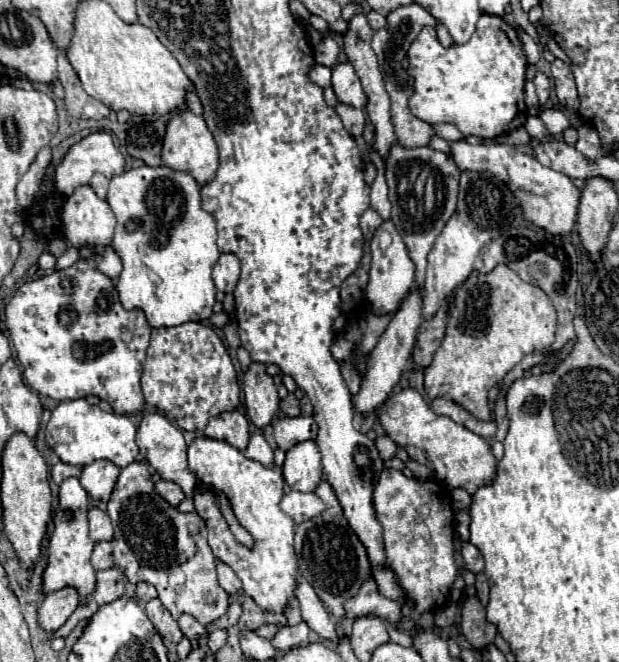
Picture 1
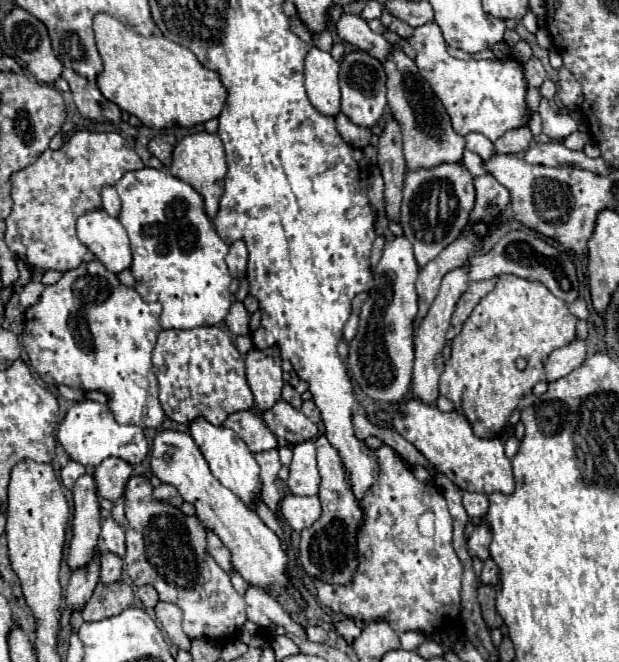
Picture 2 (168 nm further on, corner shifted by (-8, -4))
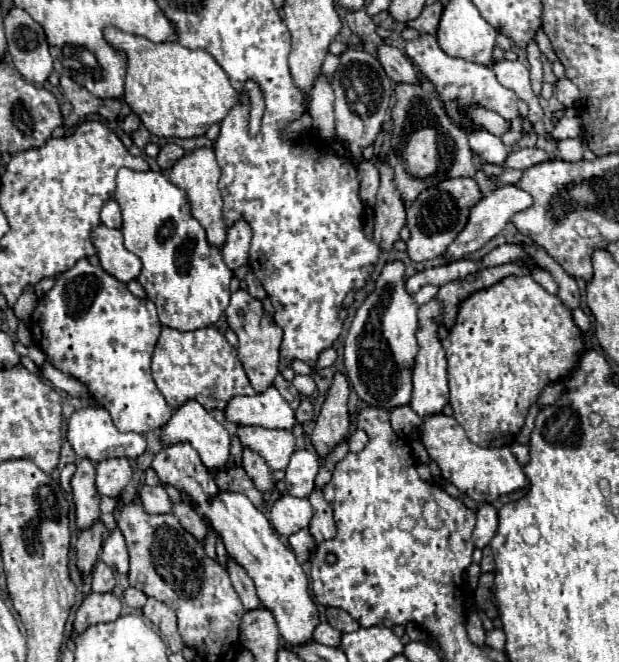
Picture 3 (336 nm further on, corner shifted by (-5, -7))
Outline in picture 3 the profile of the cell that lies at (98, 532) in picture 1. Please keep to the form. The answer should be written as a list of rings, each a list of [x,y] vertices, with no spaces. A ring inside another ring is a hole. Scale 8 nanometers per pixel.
[[[116,528],[110,532],[110,536],[102,544],[100,560],[104,560],[112,570],[126,574],[128,572],[128,550],[122,532]]]

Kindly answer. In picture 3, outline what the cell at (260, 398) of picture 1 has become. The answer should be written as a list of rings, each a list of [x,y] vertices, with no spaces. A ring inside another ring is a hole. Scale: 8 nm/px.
[[[238,290],[232,294],[230,306],[226,308],[226,320],[228,320],[228,326],[238,336],[238,358],[246,370],[246,376],[252,388],[258,394],[266,392],[278,374],[278,350],[282,342],[282,330],[272,322],[270,316],[264,314],[260,300],[250,298],[246,290]]]

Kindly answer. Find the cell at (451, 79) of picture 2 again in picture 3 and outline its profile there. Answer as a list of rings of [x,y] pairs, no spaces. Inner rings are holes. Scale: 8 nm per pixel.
[[[422,34],[420,38],[416,40],[410,40],[406,42],[406,56],[412,60],[412,64],[424,74],[424,78],[428,82],[434,84],[440,100],[444,102],[444,108],[446,108],[446,114],[450,116],[450,120],[458,126],[458,128],[480,128],[470,116],[470,108],[474,106],[482,106],[490,112],[496,112],[500,114],[504,120],[512,122],[514,118],[518,118],[518,96],[504,88],[490,66],[482,66],[482,64],[474,64],[474,62],[468,62],[468,60],[462,60],[462,58],[452,58],[448,56],[440,46],[438,46],[438,40],[436,36],[432,34]]]

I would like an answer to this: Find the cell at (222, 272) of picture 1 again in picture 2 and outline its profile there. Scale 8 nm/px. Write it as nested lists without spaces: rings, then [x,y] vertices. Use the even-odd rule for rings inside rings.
[[[245,241],[231,243],[229,253],[225,257],[225,263],[229,267],[231,277],[237,277],[237,279],[245,277],[245,273],[247,273],[247,247],[245,247]]]

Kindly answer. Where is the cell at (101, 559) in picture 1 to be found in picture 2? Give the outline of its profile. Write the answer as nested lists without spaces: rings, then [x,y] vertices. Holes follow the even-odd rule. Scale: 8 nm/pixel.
[[[103,553],[101,555],[101,581],[103,583],[115,583],[115,581],[119,581],[121,567],[123,567],[121,557],[117,557],[113,553]]]

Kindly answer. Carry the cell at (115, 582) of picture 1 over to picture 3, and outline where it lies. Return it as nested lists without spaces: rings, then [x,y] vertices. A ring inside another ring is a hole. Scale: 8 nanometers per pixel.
[[[90,592],[84,602],[80,604],[74,620],[74,630],[82,632],[90,624],[100,624],[100,622],[112,622],[120,616],[122,602],[116,598],[112,592],[106,594],[96,594]]]

